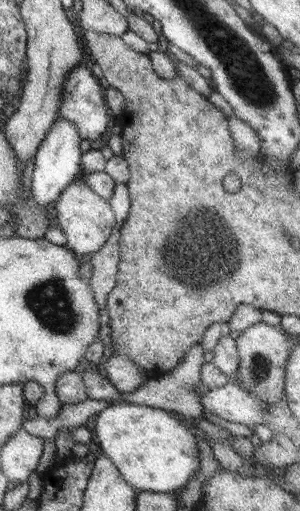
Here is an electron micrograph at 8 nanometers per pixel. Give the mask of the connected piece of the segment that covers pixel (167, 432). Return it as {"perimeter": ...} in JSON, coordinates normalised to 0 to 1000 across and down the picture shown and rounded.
{"perimeter":[[[390,787],[327,810],[310,877],[337,877],[460,961],[600,965],[670,912],[660,861],[567,804]]]}

